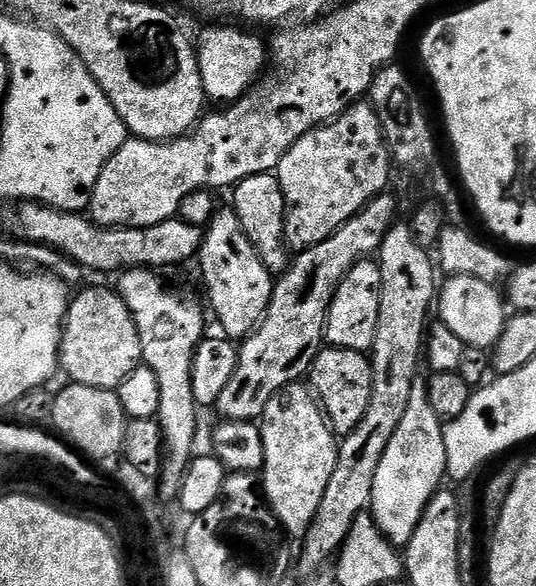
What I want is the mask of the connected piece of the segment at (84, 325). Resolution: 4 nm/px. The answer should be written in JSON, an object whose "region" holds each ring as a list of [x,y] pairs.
{"region":[[[87,287],[79,296],[72,298],[67,305],[67,315],[63,319],[63,336],[61,337],[61,345],[59,346],[59,367],[68,376],[66,377],[70,382],[80,383],[81,385],[89,385],[97,389],[105,389],[106,391],[114,391],[123,382],[129,379],[132,373],[141,366],[143,361],[143,354],[141,353],[141,333],[137,333],[137,325],[133,321],[133,317],[129,313],[129,309],[125,305],[125,301],[120,297],[118,290],[107,287]]]}

